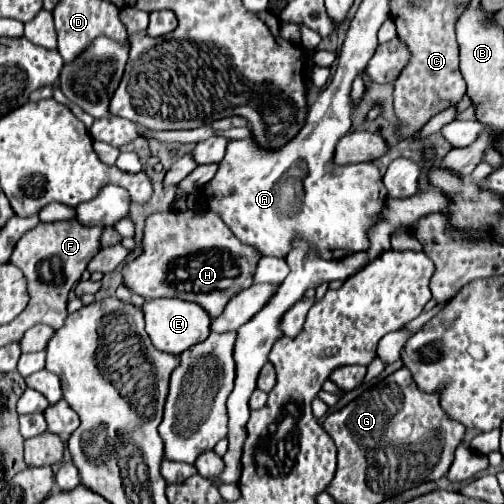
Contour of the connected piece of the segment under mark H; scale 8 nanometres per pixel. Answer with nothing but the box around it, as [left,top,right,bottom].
[123,212,259,316]

